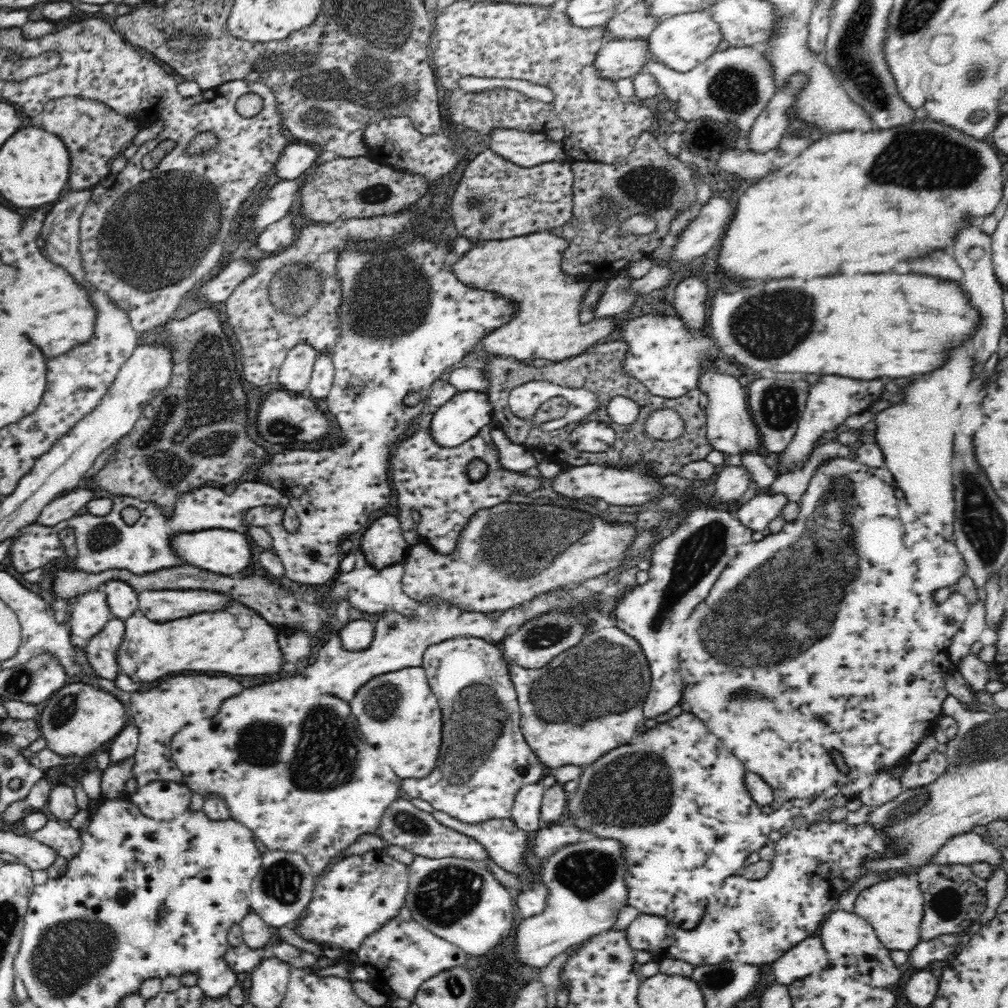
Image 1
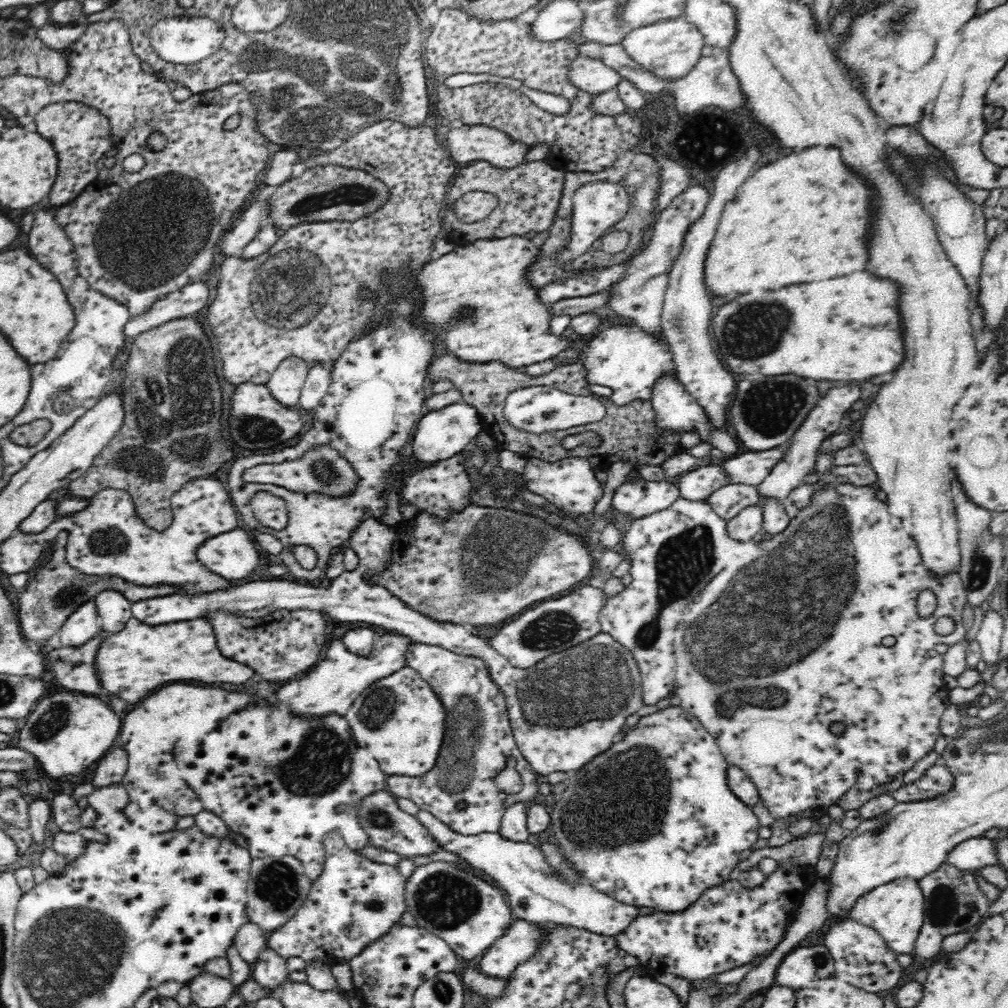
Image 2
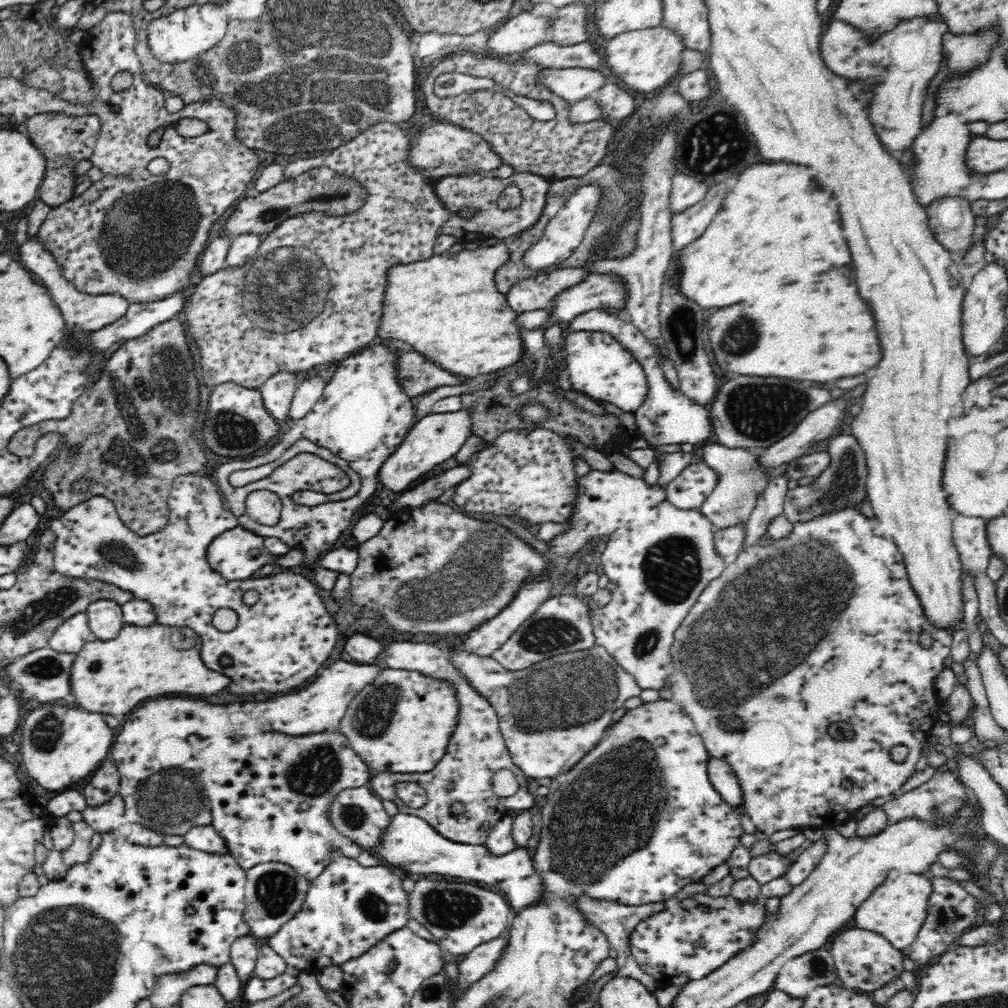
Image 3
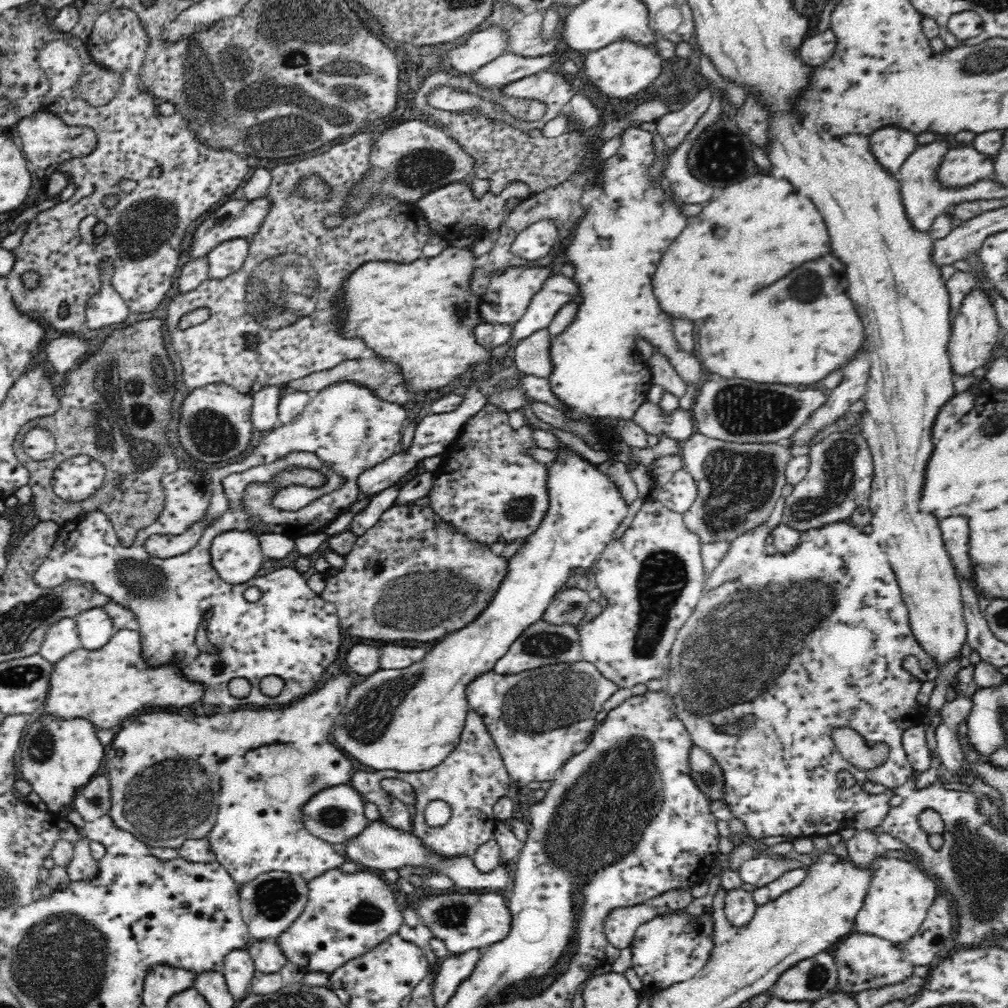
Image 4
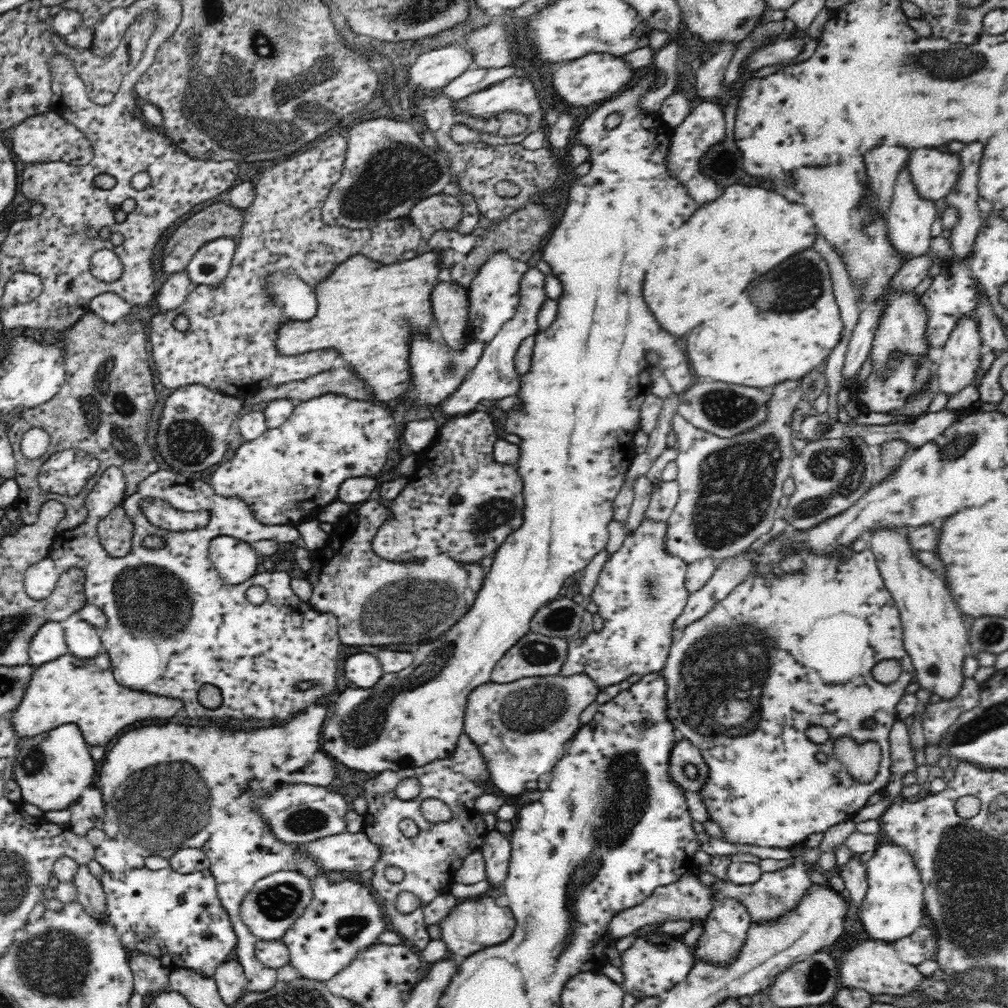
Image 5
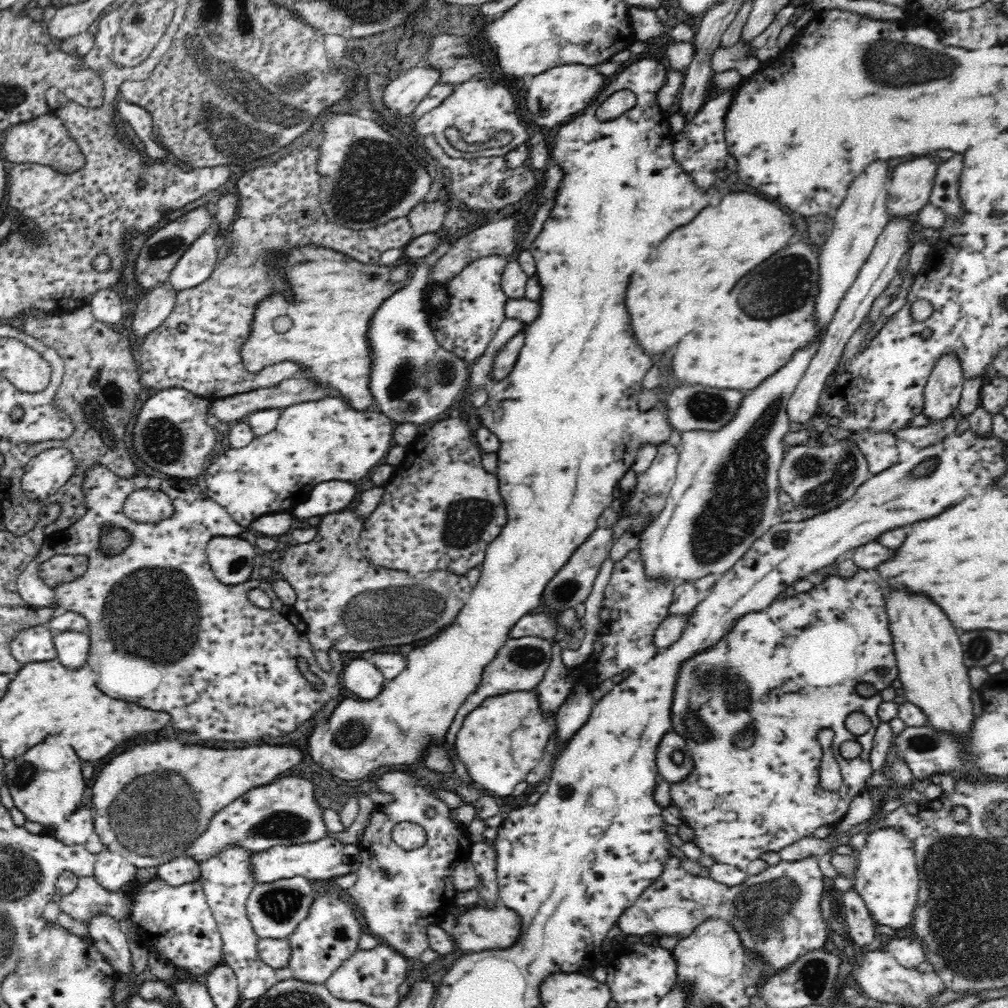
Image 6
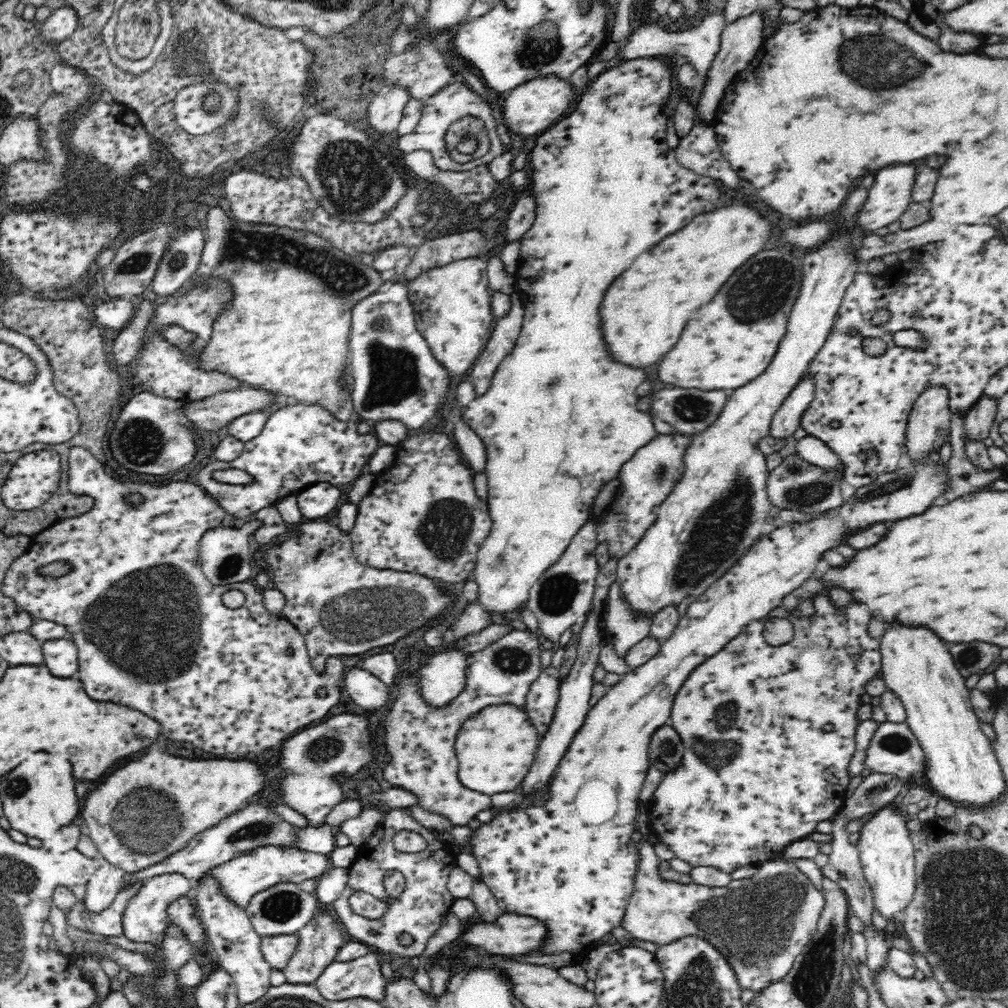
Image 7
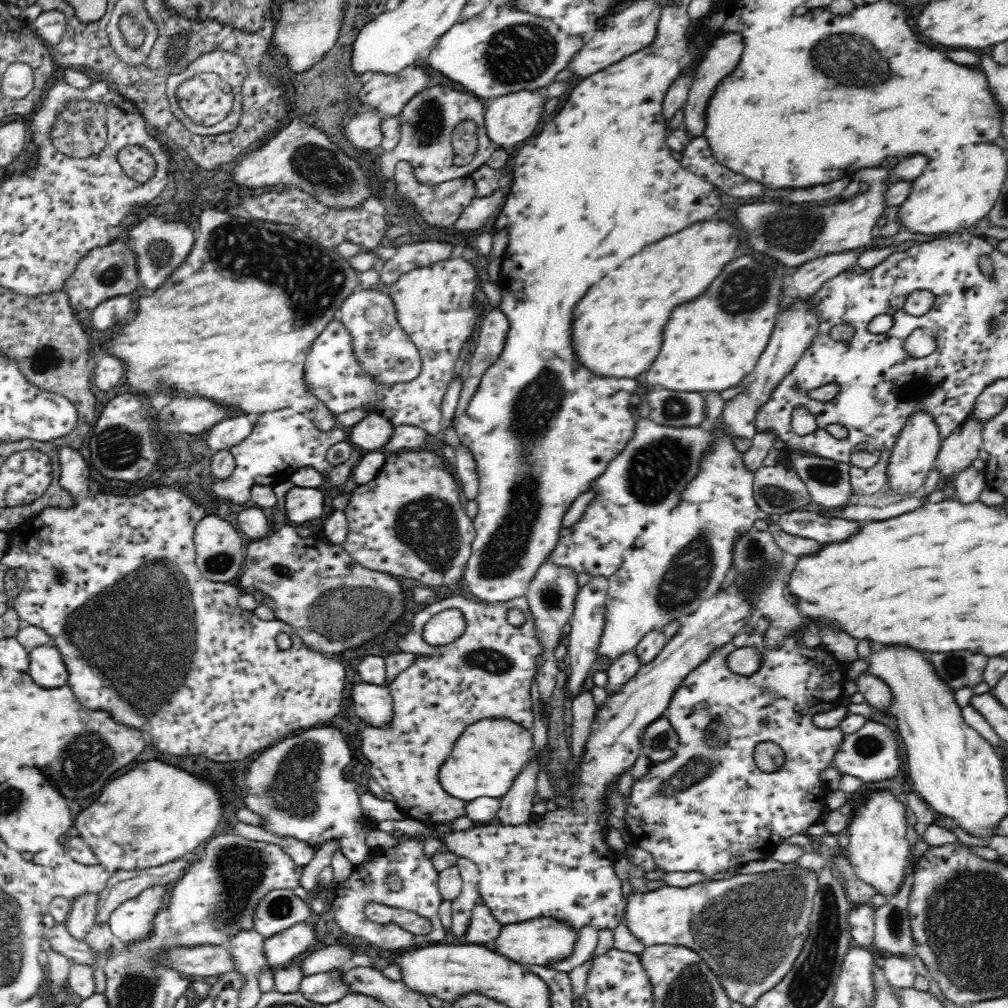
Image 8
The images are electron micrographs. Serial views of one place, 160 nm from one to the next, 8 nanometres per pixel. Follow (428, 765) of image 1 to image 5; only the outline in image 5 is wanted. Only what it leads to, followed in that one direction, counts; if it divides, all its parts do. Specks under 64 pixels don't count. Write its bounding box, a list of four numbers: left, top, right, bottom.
[321,72,701,775]

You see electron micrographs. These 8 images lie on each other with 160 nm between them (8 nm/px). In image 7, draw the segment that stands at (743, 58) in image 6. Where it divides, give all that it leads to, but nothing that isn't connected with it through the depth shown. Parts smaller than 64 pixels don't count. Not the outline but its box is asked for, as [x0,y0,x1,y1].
[617,13,725,74]

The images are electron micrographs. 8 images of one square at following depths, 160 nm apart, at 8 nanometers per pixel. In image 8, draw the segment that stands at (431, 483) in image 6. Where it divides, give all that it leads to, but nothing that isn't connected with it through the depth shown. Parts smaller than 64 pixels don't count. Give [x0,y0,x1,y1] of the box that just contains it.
[340,448,478,586]

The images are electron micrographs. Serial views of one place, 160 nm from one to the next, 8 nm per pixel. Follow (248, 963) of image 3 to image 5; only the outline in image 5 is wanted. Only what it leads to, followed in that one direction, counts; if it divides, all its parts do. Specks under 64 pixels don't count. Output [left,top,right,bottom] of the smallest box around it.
[213,957,247,1006]

